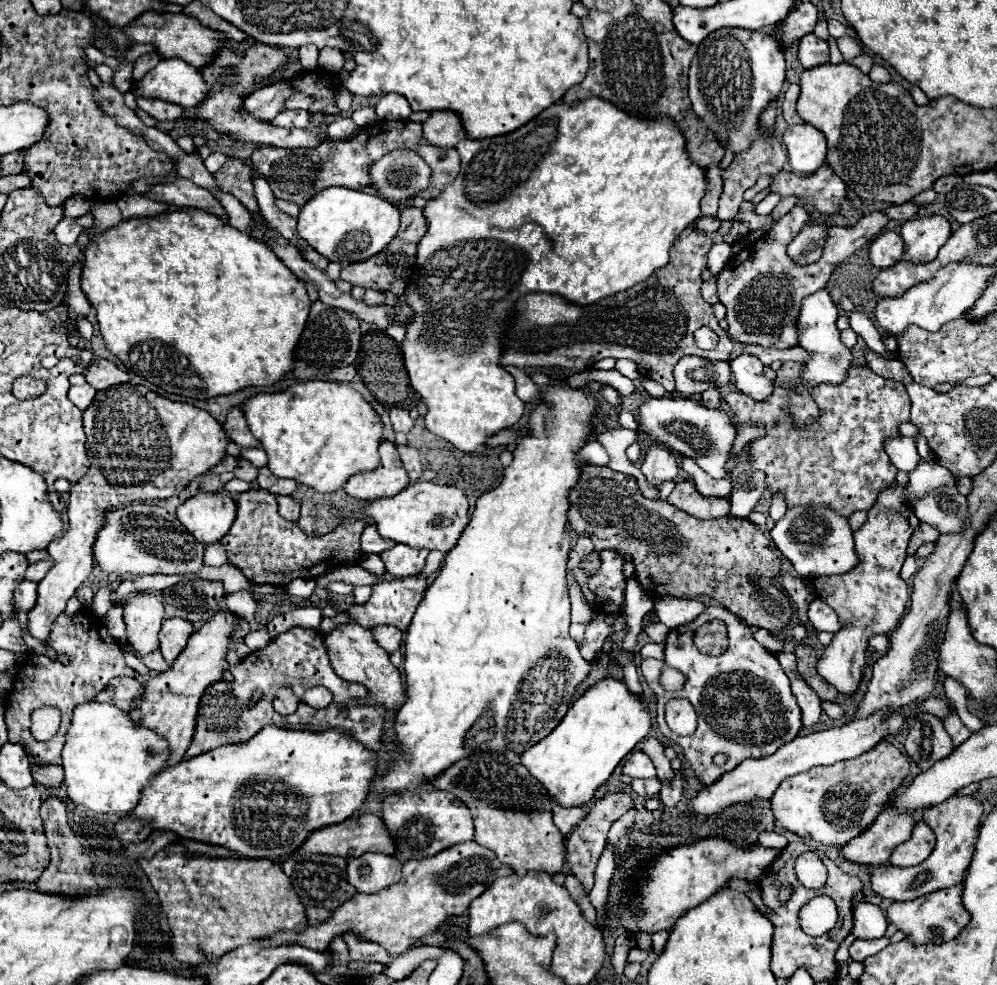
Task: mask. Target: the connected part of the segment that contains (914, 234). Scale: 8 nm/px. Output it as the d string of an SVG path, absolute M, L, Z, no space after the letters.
M933 215L923 219L911 219L901 227L901 237L905 243L901 261L927 263L937 257L939 249L951 235L951 225L945 217Z

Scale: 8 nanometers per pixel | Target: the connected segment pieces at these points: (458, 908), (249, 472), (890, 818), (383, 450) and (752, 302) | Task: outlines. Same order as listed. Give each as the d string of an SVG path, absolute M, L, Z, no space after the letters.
M465 841L459 845L451 845L451 849L443 849L435 857L425 857L423 861L407 861L403 863L403 877L399 883L383 889L375 895L355 895L345 901L339 909L331 913L331 917L317 927L309 927L301 933L277 931L261 941L263 947L279 947L279 945L303 945L313 951L329 949L331 941L337 935L355 933L359 939L379 943L385 947L389 955L401 955L411 949L419 937L437 931L445 921L463 915L465 909L477 899L495 879L511 875L513 869L503 865L495 853L477 845L475 841Z
M239 459L237 461L237 469L233 471L235 473L235 477L237 479L243 479L243 481L255 481L257 479L257 475L259 475L259 471L249 463L249 461L243 461L243 459Z
M885 809L879 813L875 823L847 843L841 853L853 863L885 865L893 849L909 841L913 827L915 819L911 813L891 813L891 809Z
M383 441L379 453L381 453L381 463L375 471L359 473L345 483L343 489L347 491L347 495L359 501L373 501L379 497L393 497L411 483L393 443Z
M795 207L791 213L781 217L773 229L769 229L763 239L747 245L739 255L735 255L717 277L719 301L727 307L729 337L739 343L755 343L771 349L789 349L797 343L797 315L803 297L823 289L833 273L833 269L853 255L861 245L877 237L889 223L887 215L881 211L869 213L859 219L853 227L829 227L825 241L825 251L819 263L799 267L795 265L785 249L799 233L799 229L809 221L809 213L803 207Z

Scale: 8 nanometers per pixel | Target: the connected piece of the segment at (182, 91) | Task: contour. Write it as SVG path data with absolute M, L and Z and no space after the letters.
M163 59L155 69L151 69L133 89L135 97L147 97L147 99L163 99L175 105L181 105L183 109L187 107L197 107L203 97L207 97L207 83L203 77L199 77L199 69L187 65L183 59Z

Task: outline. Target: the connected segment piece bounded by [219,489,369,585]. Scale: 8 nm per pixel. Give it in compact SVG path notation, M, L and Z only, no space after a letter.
M251 489L241 493L237 507L237 519L219 543L227 553L227 561L253 585L289 585L293 579L317 579L335 567L353 565L361 559L359 537L365 525L369 525L369 519L363 515L349 515L333 533L311 537L303 533L297 523L291 523L277 513L277 499L269 491Z

